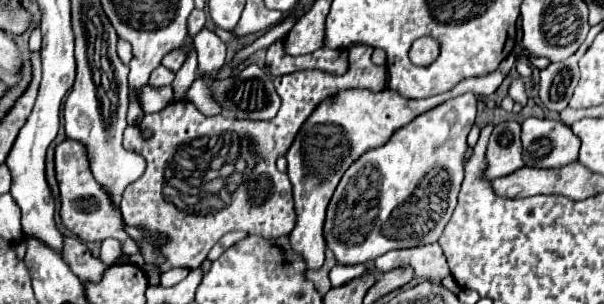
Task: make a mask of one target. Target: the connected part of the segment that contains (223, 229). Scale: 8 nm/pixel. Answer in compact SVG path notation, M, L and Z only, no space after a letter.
M353 44L347 48L347 52L349 52L349 68L343 76L335 76L325 70L299 70L285 76L277 76L275 88L283 104L279 114L273 120L249 122L249 120L231 120L223 116L207 118L197 110L193 102L181 100L181 102L167 104L161 112L145 116L143 128L153 130L153 138L143 140L141 130L133 126L125 130L123 148L135 154L141 154L147 162L147 168L143 176L137 178L125 190L125 196L121 200L121 212L125 216L123 220L127 226L137 226L149 232L153 240L159 240L153 246L167 260L161 266L163 270L177 268L177 266L183 266L189 270L199 268L205 262L209 250L217 244L217 240L233 230L243 230L247 234L259 234L265 238L289 236L297 220L295 208L293 208L291 182L287 174L277 170L275 160L289 150L301 124L309 118L309 114L317 108L317 104L323 98L335 96L339 90L347 90L347 88L367 88L377 92L387 86L387 68L371 62L373 48L365 44Z

